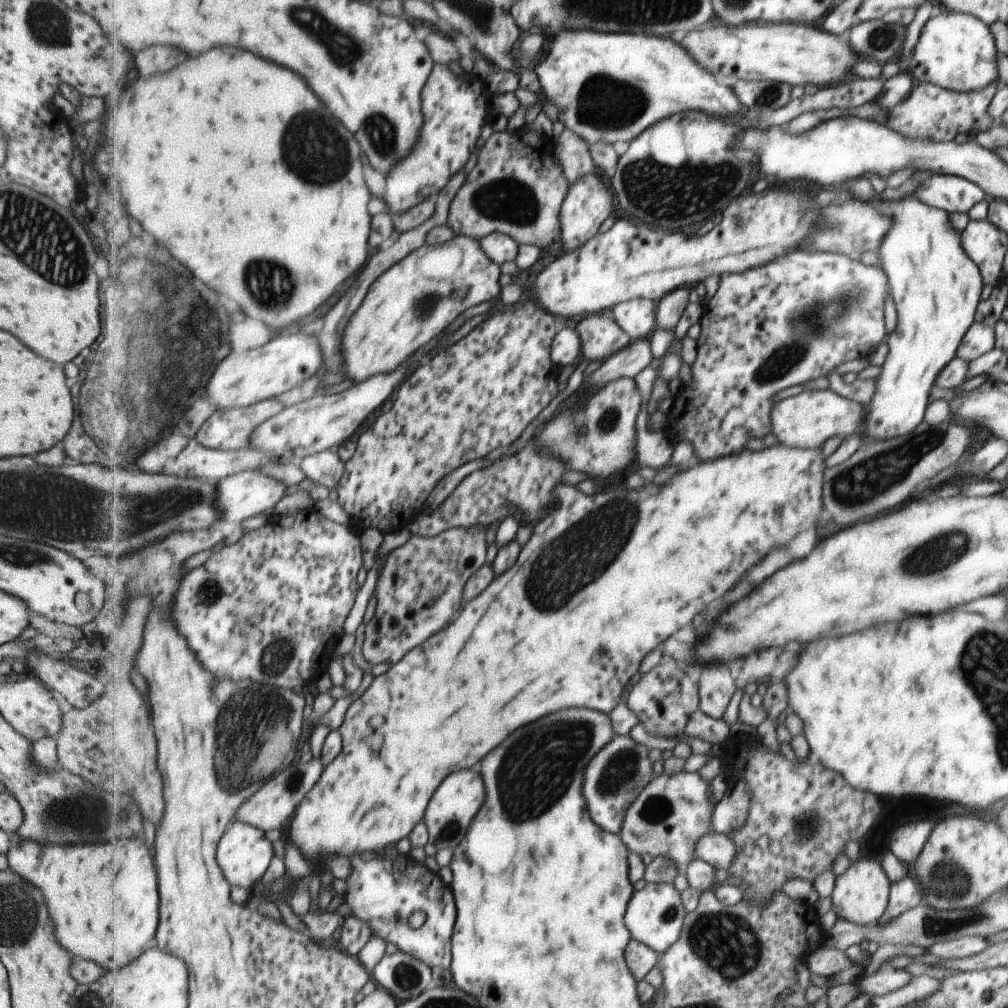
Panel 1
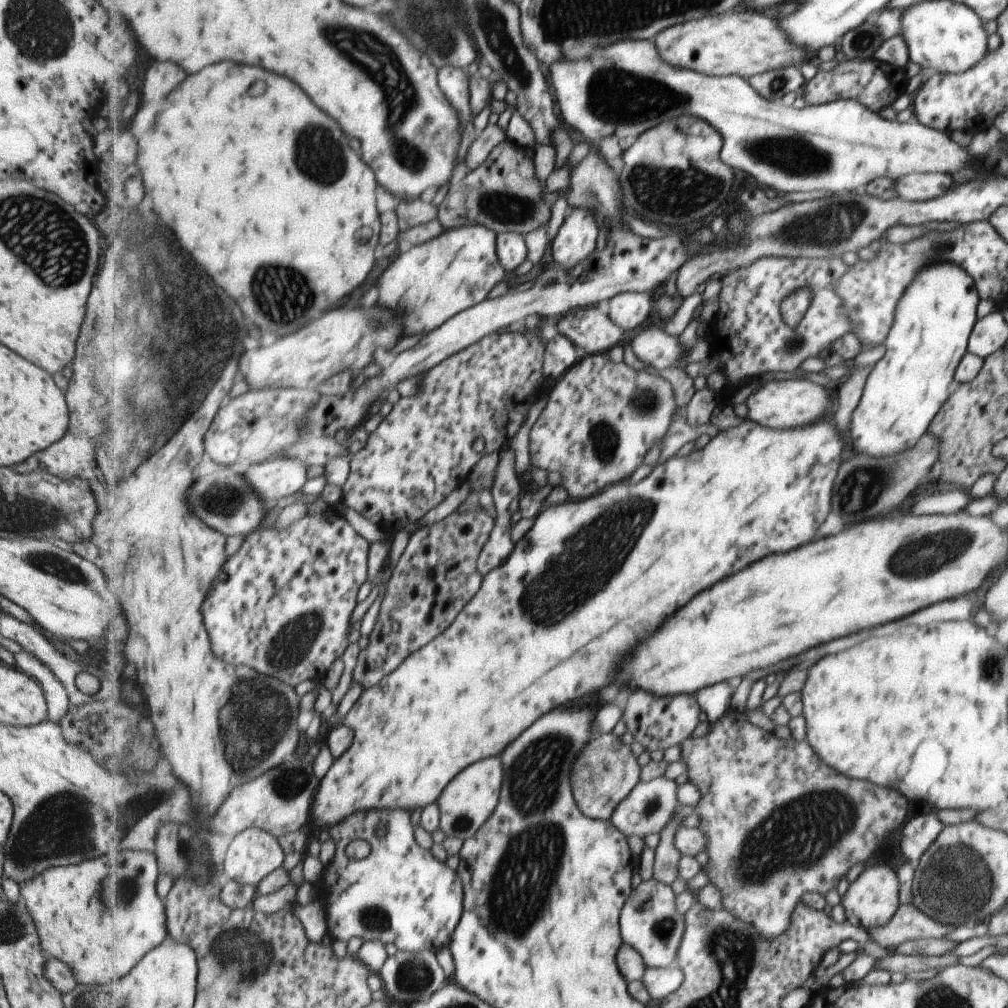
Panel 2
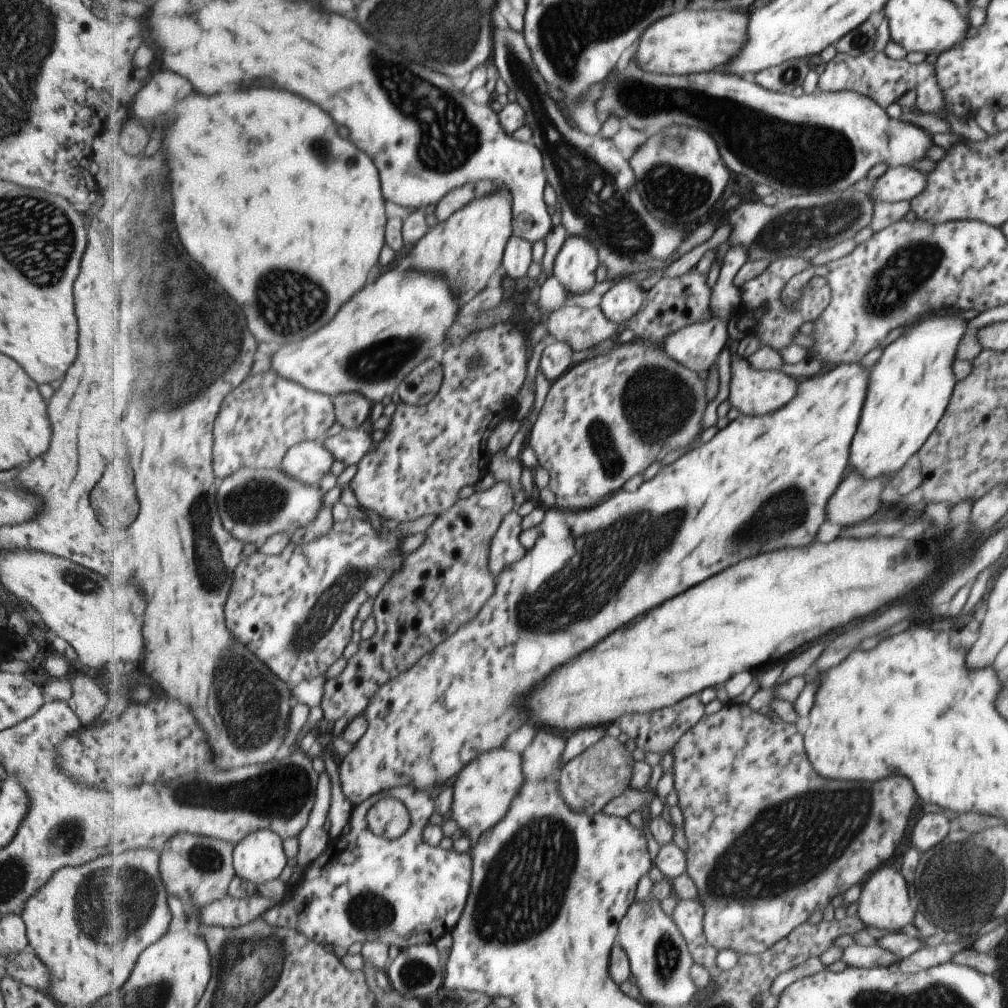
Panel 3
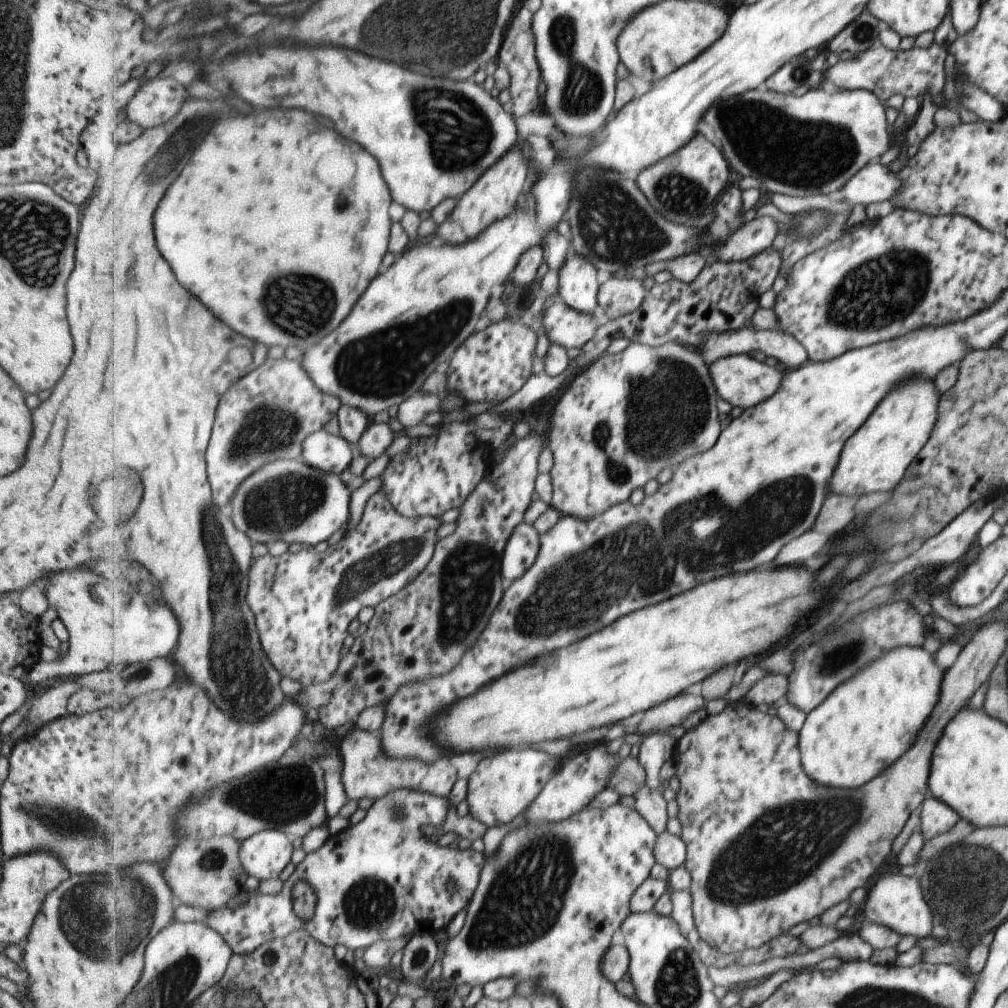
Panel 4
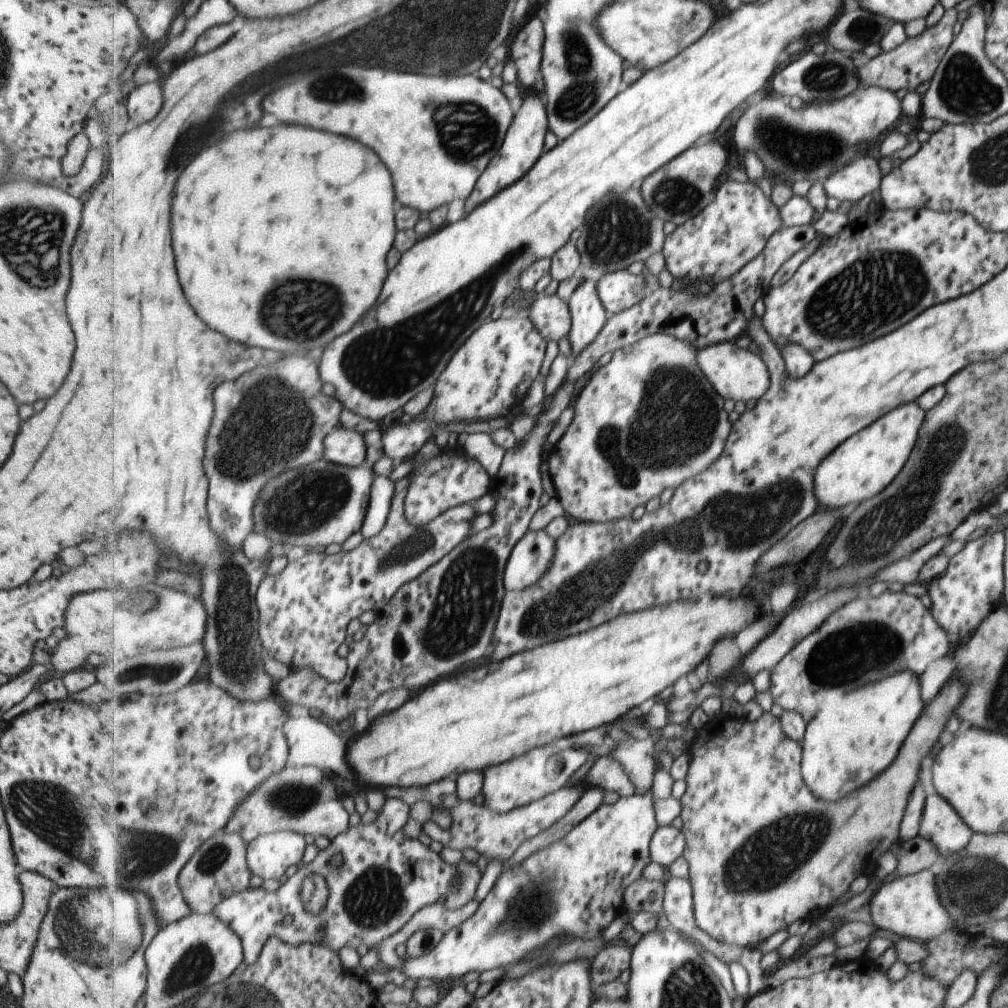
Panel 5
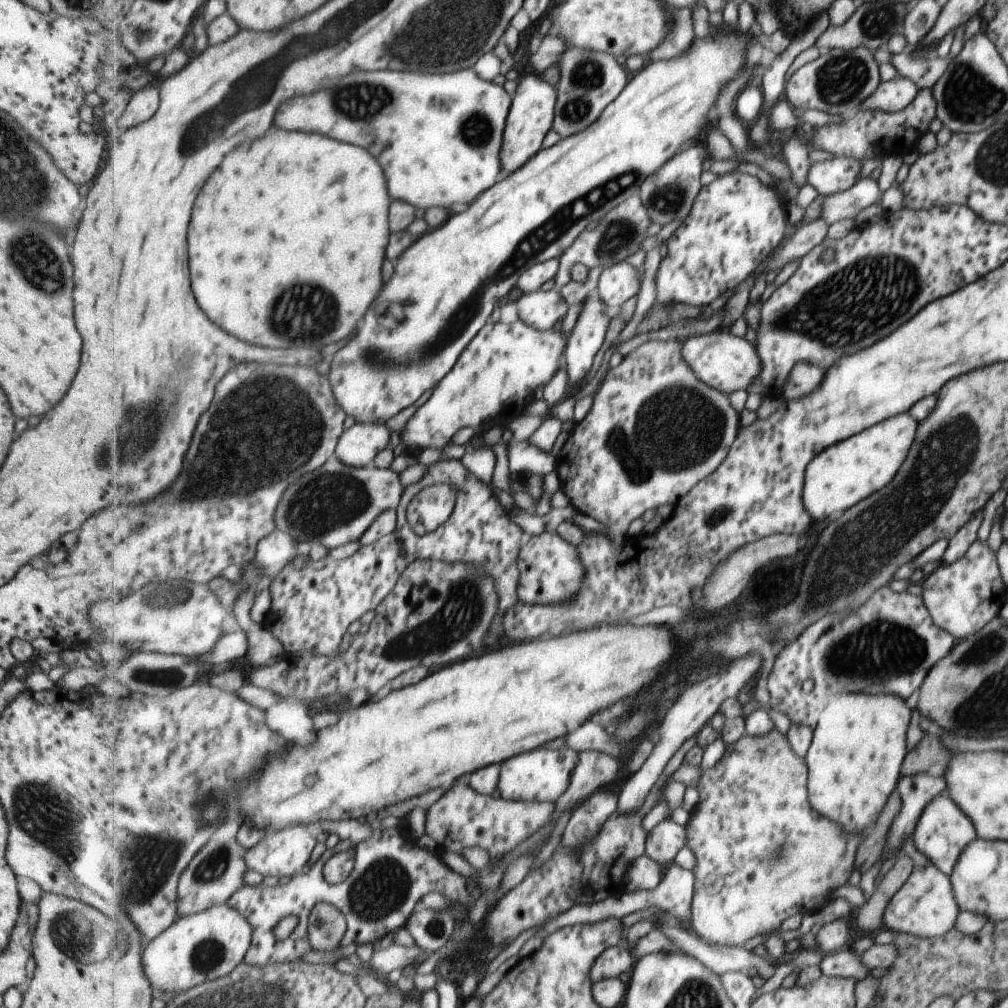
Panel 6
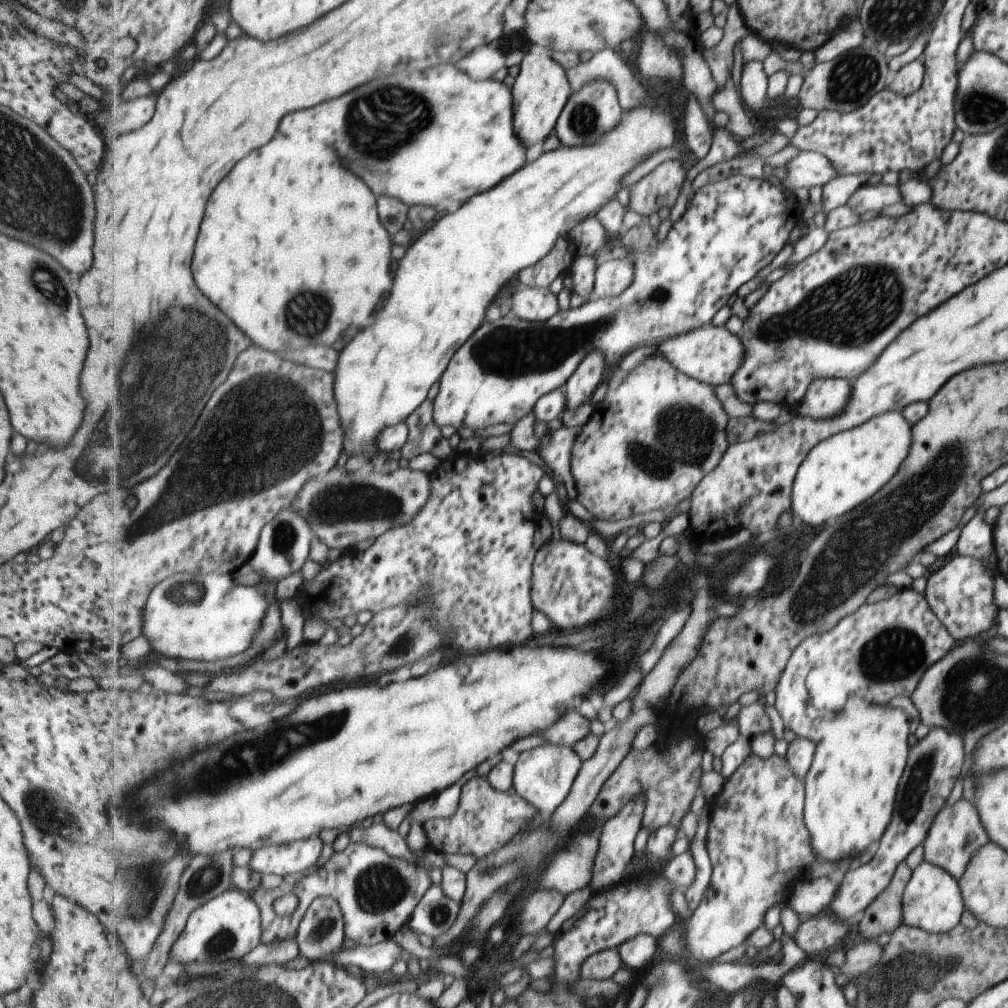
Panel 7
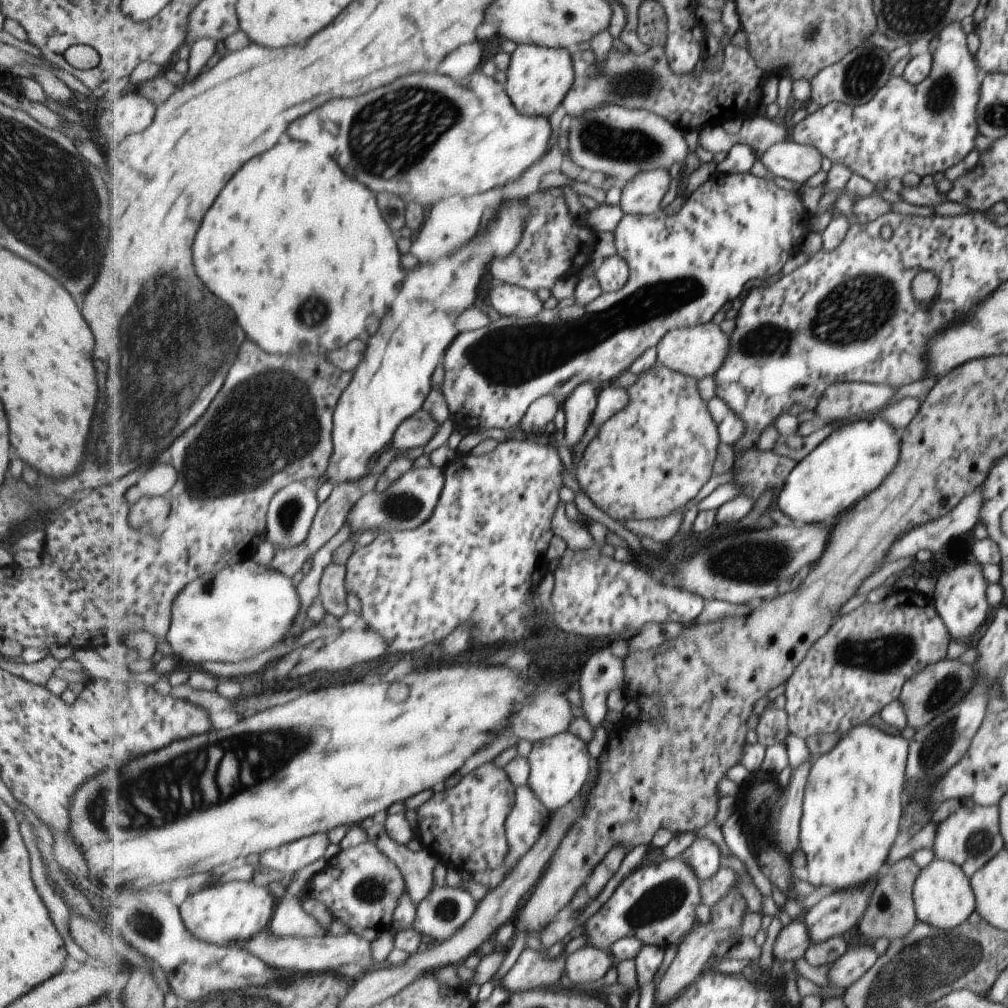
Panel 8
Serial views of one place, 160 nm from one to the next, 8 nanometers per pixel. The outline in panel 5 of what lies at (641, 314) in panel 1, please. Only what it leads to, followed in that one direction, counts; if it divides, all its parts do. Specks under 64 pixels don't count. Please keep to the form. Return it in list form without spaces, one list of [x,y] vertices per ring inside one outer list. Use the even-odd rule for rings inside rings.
[[[623,269],[604,273],[598,280],[598,293],[607,312],[616,315],[639,304],[645,297],[644,273],[635,275]]]

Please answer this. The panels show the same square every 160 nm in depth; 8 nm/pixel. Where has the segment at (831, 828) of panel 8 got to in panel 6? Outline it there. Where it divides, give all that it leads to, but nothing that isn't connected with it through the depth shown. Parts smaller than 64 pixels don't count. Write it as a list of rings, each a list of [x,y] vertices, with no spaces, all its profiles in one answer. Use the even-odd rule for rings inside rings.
[[[843,694],[831,702],[827,710],[827,722],[821,722],[813,730],[813,738],[803,756],[807,767],[807,795],[808,802],[813,809],[821,810],[825,818],[833,818],[833,822],[841,822],[841,826],[848,833],[861,833],[865,826],[869,826],[881,806],[885,804],[889,792],[895,788],[899,778],[899,764],[905,754],[905,728],[909,722],[911,710],[897,695]]]

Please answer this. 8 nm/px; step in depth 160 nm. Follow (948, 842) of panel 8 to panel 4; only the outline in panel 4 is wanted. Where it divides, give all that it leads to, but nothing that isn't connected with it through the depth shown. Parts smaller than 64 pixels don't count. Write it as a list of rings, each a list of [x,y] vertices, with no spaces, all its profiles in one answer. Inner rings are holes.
[[[930,797],[925,798],[925,802],[921,804],[917,827],[922,838],[929,840],[929,838],[948,833],[959,820],[960,816],[951,807],[945,806],[944,803]]]

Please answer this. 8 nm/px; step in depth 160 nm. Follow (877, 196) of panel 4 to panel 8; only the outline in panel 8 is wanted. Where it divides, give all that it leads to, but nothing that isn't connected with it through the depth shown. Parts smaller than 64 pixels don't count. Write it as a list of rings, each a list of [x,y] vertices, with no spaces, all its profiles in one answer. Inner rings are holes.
[[[791,140],[779,141],[761,156],[770,177],[780,176],[803,185],[820,169],[822,155],[811,145]]]

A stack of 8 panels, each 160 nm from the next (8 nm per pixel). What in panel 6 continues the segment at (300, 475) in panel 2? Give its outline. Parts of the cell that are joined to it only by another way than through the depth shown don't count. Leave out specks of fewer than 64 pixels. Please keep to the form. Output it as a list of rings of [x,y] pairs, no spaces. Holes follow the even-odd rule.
[[[355,422],[339,436],[335,457],[349,467],[366,467],[386,446],[390,446],[391,434],[383,422]]]

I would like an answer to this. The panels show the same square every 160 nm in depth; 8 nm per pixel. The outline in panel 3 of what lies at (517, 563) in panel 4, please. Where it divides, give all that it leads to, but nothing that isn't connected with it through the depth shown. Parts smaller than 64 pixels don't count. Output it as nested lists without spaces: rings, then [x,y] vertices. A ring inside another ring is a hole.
[[[513,510],[497,530],[491,546],[491,562],[489,562],[492,575],[501,578],[501,572],[520,562],[527,555],[525,544],[521,542],[524,533],[524,518]]]

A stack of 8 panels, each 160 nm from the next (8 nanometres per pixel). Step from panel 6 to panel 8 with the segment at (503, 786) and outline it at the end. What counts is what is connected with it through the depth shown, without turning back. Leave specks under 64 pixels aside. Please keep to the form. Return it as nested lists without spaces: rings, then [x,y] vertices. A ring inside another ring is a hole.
[[[570,730],[542,741],[535,741],[528,759],[531,770],[527,785],[551,812],[561,810],[562,806],[581,794],[583,787],[588,783],[594,763],[587,743]]]

